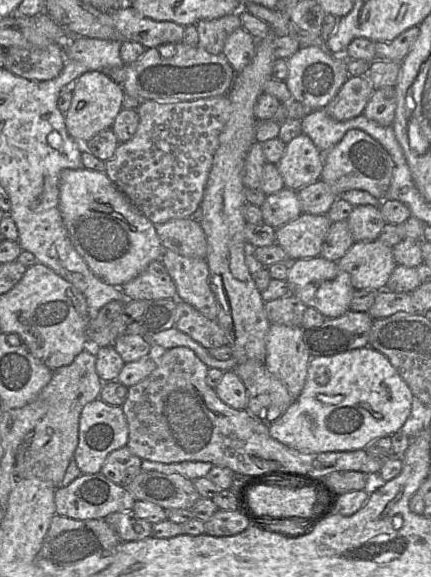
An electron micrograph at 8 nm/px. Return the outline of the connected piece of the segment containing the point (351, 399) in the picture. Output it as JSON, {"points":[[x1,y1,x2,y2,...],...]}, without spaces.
{"points":[[371,346,312,357,301,394,282,416,269,424,269,432,273,439,303,453,364,449,372,441,400,431,411,413,413,397,411,389,387,356]]}

